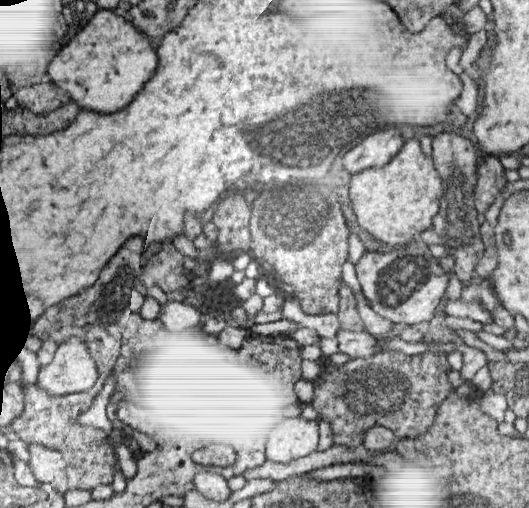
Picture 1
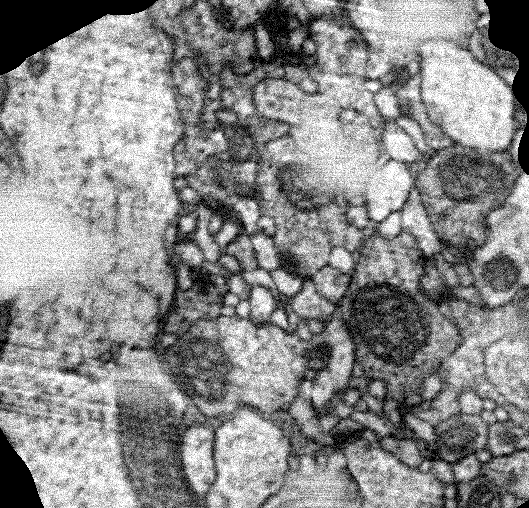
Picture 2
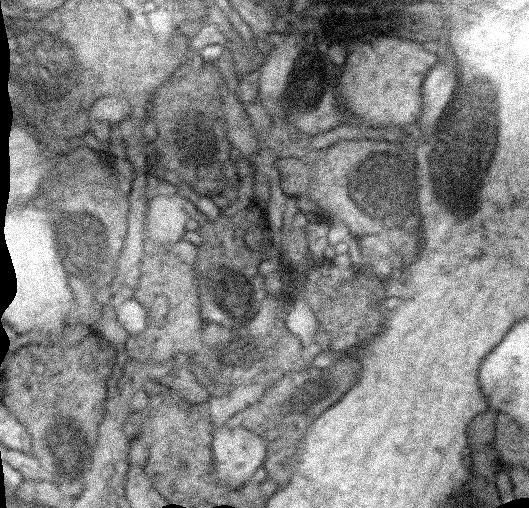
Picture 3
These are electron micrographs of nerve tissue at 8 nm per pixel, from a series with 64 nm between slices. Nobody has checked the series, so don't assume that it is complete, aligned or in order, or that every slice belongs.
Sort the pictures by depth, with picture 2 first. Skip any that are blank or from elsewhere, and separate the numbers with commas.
2, 1, 3

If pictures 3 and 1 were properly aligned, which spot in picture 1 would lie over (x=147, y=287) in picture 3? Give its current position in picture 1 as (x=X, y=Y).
(x=234, y=463)

